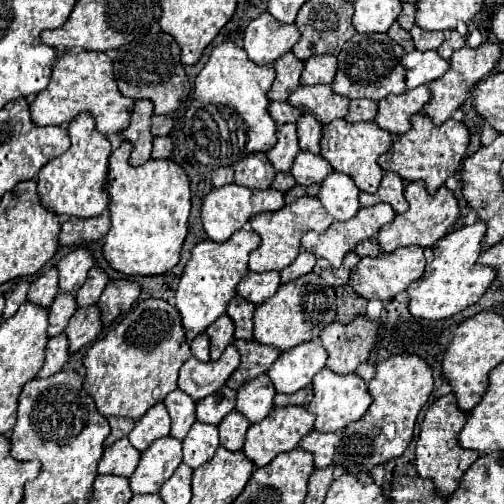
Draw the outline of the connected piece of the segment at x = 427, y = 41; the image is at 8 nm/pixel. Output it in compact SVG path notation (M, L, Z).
M412 26L410 36L416 50L436 50L440 42L444 42L442 32L426 32L426 30L420 30L420 26Z

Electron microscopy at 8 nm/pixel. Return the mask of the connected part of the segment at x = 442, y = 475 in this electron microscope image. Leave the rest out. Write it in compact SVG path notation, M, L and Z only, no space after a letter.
M448 394L444 398L438 398L428 410L420 424L420 436L416 442L416 470L420 478L430 478L436 484L436 494L442 498L448 498L454 490L468 466L480 456L476 450L462 450L456 442L462 426L464 426L466 412L458 410L454 394Z

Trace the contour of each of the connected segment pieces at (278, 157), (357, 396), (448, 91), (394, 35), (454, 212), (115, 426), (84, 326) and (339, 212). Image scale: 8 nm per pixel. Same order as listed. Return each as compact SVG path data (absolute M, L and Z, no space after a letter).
M282 124L278 128L278 142L272 150L266 152L268 162L276 168L276 172L288 172L292 166L292 158L300 152L298 138L296 138L296 126L294 124Z
M324 368L312 378L312 388L314 388L314 398L310 400L306 410L316 416L314 430L318 430L318 432L342 430L346 424L362 418L364 412L368 410L368 406L372 404L372 396L366 390L366 382L356 374L338 376L332 370Z
M482 44L478 48L460 48L456 50L456 54L452 54L450 58L450 70L448 74L440 76L438 80L430 82L428 88L430 88L430 100L428 104L424 106L424 114L434 122L434 124L442 124L444 120L448 120L452 116L454 110L458 110L462 106L462 102L470 96L472 88L486 76L492 72L494 64L500 60L500 46L498 44Z
M394 22L394 24L390 26L388 36L390 36L394 42L400 42L400 46L402 46L404 50L412 50L412 42L410 42L410 38L408 38L408 32L402 30L402 28L398 26L398 22Z
M410 182L404 188L404 198L408 200L410 208L404 214L398 214L392 222L388 222L378 232L378 244L380 244L380 248L384 252L394 252L396 248L410 246L410 244L416 244L416 246L422 246L422 248L430 248L442 236L446 236L446 232L450 232L450 228L454 226L454 222L458 218L458 202L456 202L454 194L450 190L446 190L444 186L440 186L436 190L436 194L430 196L424 190L424 182Z
M108 418L108 424L110 424L110 434L104 440L104 446L112 446L118 438L128 436L128 432L136 422L132 418Z
M88 306L84 310L76 310L64 330L64 334L68 338L68 352L70 354L78 352L82 346L94 342L100 332L102 332L102 326L100 326L98 306Z
M332 172L320 184L318 200L334 220L350 220L360 210L358 194L360 190L354 186L352 178L340 172Z

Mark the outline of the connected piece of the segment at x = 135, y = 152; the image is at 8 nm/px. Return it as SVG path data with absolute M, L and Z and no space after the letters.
M136 100L130 124L120 132L122 140L132 144L132 154L128 160L132 166L140 166L150 160L150 150L152 150L150 118L152 118L152 102Z

